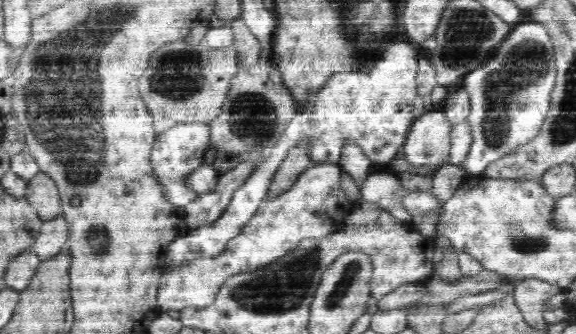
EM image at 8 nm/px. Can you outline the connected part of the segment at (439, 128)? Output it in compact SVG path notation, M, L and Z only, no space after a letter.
M427 108L426 112L413 122L412 129L409 131L407 140L402 148L402 157L411 167L427 169L427 172L435 173L435 170L441 168L450 158L452 147L451 131L452 122L441 108L438 110Z

